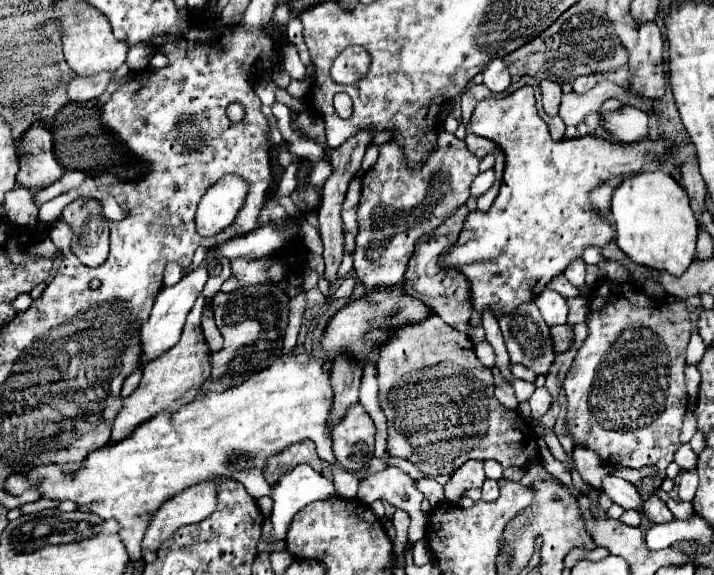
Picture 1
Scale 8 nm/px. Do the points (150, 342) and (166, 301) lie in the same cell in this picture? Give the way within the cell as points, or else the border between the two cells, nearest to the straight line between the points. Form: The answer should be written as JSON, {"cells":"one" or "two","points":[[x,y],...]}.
{"cells":"one","points":[[151,330]]}

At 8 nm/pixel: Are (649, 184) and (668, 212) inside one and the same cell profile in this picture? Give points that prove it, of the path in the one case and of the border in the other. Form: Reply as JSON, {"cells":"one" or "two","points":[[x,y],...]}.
{"cells":"one","points":[[656,198]]}

